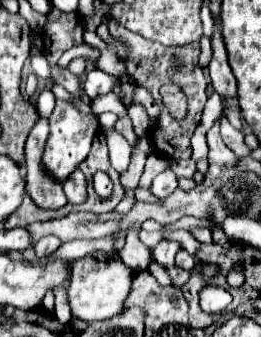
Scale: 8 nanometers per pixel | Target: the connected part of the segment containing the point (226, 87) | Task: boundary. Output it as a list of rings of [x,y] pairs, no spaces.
[[[214,19],[214,33],[212,33],[212,61],[208,65],[208,73],[212,77],[214,91],[222,97],[236,97],[236,77],[228,63],[228,53],[220,35],[220,21]]]

